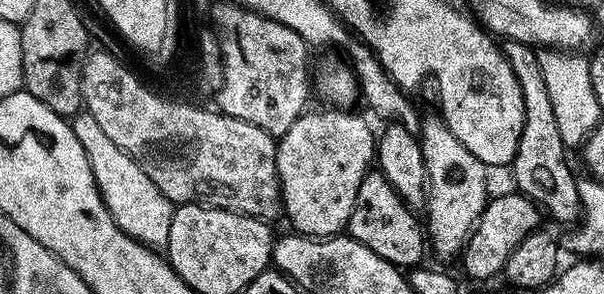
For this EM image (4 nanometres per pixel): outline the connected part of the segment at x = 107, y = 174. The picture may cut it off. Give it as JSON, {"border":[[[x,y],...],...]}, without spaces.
{"border":[[[78,111],[72,117],[70,126],[75,132],[76,139],[88,154],[92,174],[95,176],[101,198],[120,230],[153,249],[161,250],[168,247],[174,203],[163,196],[163,192],[135,164],[133,158],[123,153],[103,132],[103,128],[96,123],[95,118],[88,111]]]}

